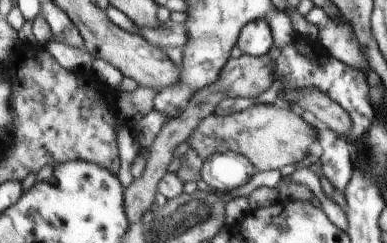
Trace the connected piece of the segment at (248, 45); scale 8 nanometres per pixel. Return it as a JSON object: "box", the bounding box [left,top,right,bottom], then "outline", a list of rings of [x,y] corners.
{"box":[237,19,273,56],"outline":[[[264,19],[250,21],[241,29],[237,47],[248,56],[260,56],[269,52],[273,46],[271,30]]]}

